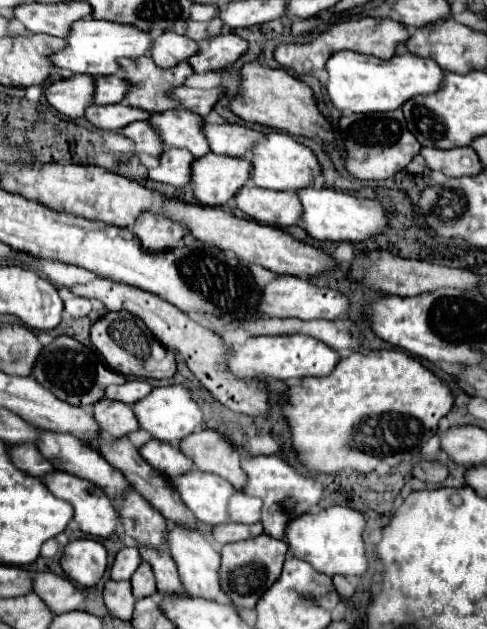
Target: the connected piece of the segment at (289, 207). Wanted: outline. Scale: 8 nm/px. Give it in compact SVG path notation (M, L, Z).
M245 184L233 196L233 206L261 224L273 222L279 228L299 224L301 218L301 202L291 190L275 192Z

